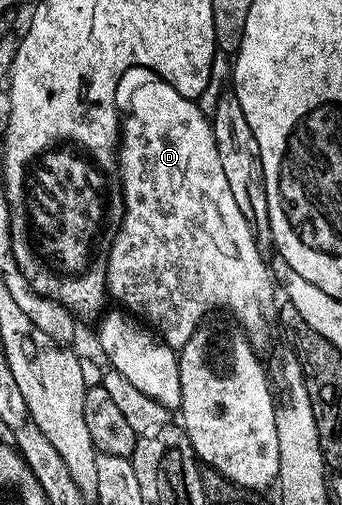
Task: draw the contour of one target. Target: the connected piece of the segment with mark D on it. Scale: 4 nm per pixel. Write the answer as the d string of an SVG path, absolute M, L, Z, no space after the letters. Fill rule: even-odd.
M131 68L122 74L122 78L116 87L116 107L122 113L120 135L118 137L118 168L120 164L120 180L124 183L124 217L120 220L120 229L112 240L112 249L106 255L106 283L113 301L123 306L131 315L141 319L151 326L157 333L162 334L162 339L172 348L183 348L184 343L201 327L203 318L207 312L223 310L233 316L231 319L253 341L259 342L268 332L268 307L272 304L272 288L274 289L274 277L269 261L264 261L265 253L256 245L256 236L252 233L252 227L248 225L248 219L238 210L238 202L234 202L234 194L230 194L230 182L226 182L226 173L222 171L222 158L218 158L218 146L214 142L211 119L200 109L201 105L194 100L188 100L174 86L170 86L159 79L155 72L149 68ZM178 256L184 256L184 266L188 266L188 278L182 278L182 270L178 270ZM220 296L224 296L228 302L220 302Z

